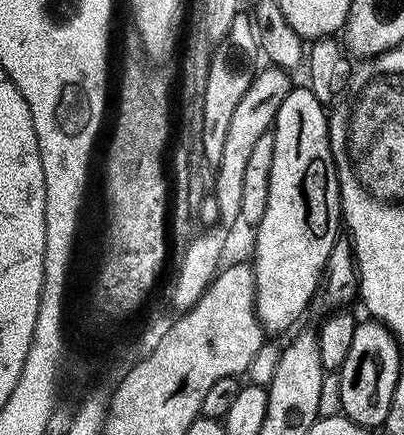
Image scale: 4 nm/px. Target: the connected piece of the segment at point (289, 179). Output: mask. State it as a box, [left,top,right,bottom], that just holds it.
[252,86,342,332]

